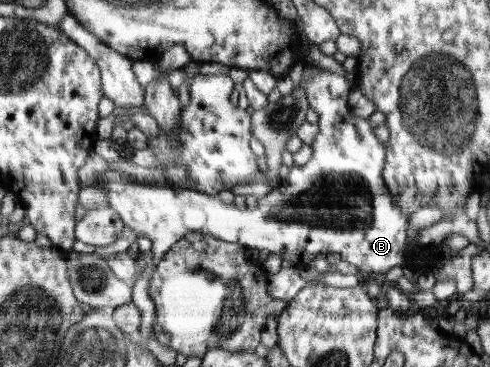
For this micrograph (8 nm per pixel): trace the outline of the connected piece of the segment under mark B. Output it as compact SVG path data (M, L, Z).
M307 63L303 64L303 72L301 77L300 88L305 91L306 99L308 100L308 106L316 110L317 116L319 116L318 126L319 132L315 137L315 141L312 143L313 154L311 159L303 165L297 166L293 165L290 167L290 172L286 176L286 182L282 182L273 190L273 192L265 195L261 200L258 201L258 207L256 209L248 209L245 207L240 208L239 212L236 213L230 204L225 204L221 200L219 200L218 195L208 195L204 192L197 192L193 189L181 189L175 188L171 185L144 185L139 182L135 182L132 177L123 171L117 170L107 170L103 175L104 177L99 178L99 182L97 182L98 186L101 186L106 190L106 195L108 198L108 204L111 209L115 209L119 216L122 217L122 220L125 224L133 231L135 231L138 235L145 235L147 238L152 240L152 264L147 265L147 268L142 272L141 276L135 276L131 281L133 285L133 300L132 303L143 313L143 326L139 328L140 334L139 339L143 342L149 341L149 336L151 336L151 325L153 325L153 318L155 318L156 314L156 306L153 302L153 299L149 296L149 281L154 271L154 267L162 262L162 259L165 257L167 251L170 250L171 247L174 246L178 240L181 240L188 232L202 232L207 234L212 234L216 236L219 240L224 240L227 243L237 243L242 244L244 247L251 248L259 248L259 250L269 250L269 252L275 254L279 254L282 259L286 258L290 260L297 266L307 266L310 263L310 260L313 260L314 256L317 255L327 255L330 252L337 252L337 254L342 255L342 260L346 260L356 266L359 271L362 271L364 275L368 275L372 272L376 273L386 273L393 266L400 266L404 255L407 254L407 240L409 239L409 229L408 224L410 220L411 212L403 212L402 208L399 208L398 200L394 198L394 196L390 193L389 188L387 188L385 181L385 164L386 164L386 147L385 144L381 143L375 134L373 133L373 128L370 126L369 118L367 119L359 119L359 117L355 117L351 115L349 107L348 107L348 96L350 95L350 84L348 80L341 76L340 74L326 71L323 67L318 67L315 64Z

